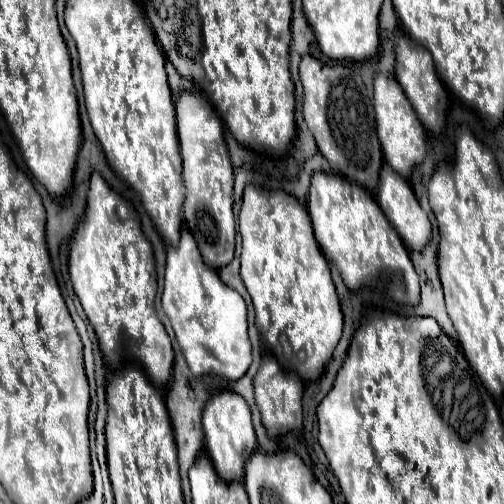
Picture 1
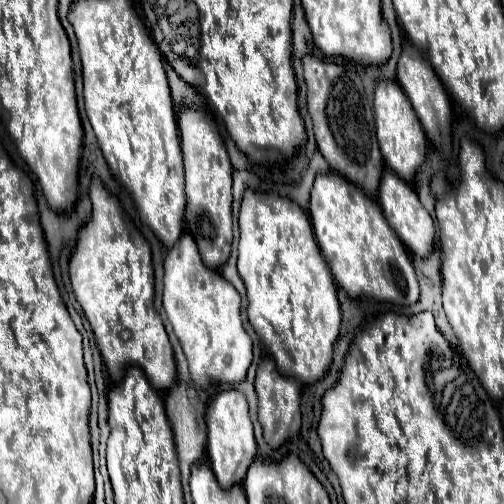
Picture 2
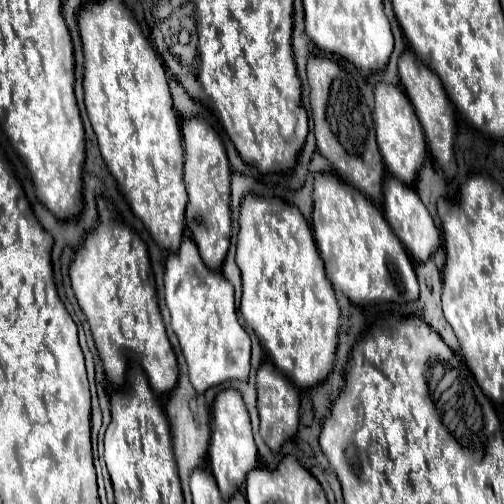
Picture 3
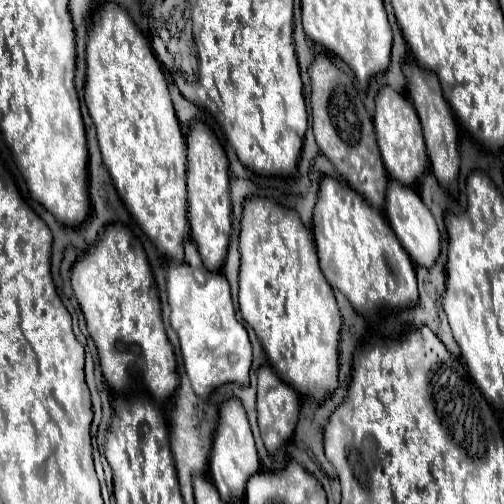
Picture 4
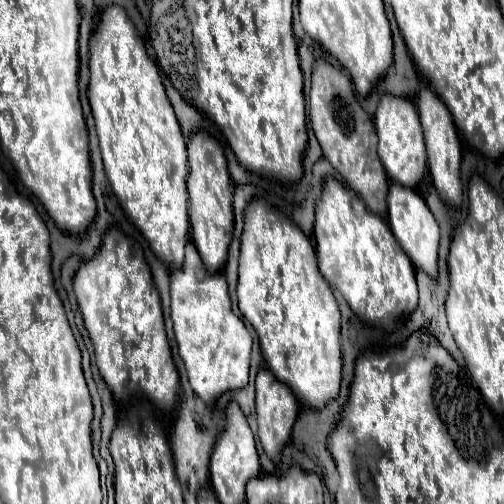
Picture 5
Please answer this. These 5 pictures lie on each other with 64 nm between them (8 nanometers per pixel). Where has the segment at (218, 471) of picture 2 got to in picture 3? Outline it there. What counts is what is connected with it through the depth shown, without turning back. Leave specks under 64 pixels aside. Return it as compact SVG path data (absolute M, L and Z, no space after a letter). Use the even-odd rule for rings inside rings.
M232 388L216 396L216 402L212 408L212 440L208 448L208 458L210 458L212 476L224 500L230 500L230 496L244 486L248 472L258 466L258 450L252 436L250 416L248 416L242 396Z

